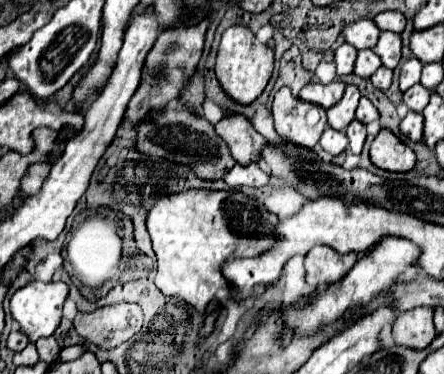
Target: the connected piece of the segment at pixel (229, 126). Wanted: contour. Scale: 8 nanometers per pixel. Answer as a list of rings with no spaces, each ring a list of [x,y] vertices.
[[[239,114],[225,116],[219,124],[215,124],[215,130],[227,142],[233,158],[241,166],[257,162],[261,158],[261,150],[267,146],[267,140],[251,126],[245,116]]]

